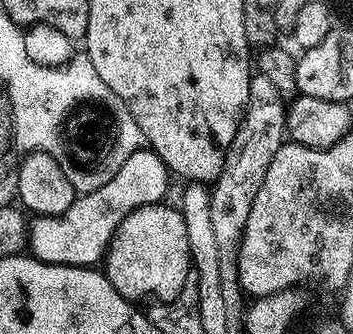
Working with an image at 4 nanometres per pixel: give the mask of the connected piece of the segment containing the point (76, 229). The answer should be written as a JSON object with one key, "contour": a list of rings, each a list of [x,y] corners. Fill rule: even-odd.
{"contour":[[[149,149],[132,153],[120,167],[112,181],[95,192],[78,195],[74,204],[62,215],[39,215],[30,226],[28,240],[33,258],[42,263],[55,263],[69,267],[94,267],[103,262],[119,225],[136,209],[144,205],[161,203],[167,197],[172,172]],[[34,250],[34,251],[33,251]]]}

